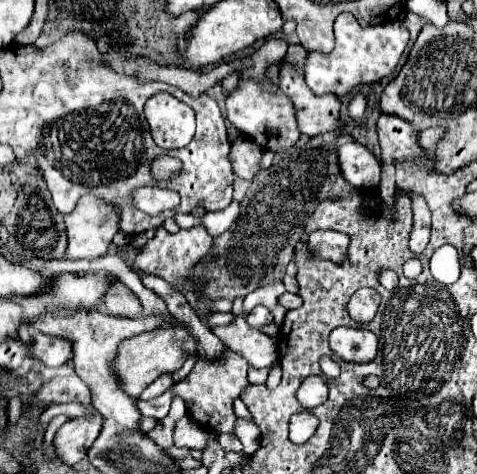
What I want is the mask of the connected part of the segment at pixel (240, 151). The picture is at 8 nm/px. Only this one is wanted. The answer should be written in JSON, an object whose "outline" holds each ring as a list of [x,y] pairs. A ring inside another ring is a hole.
{"outline":[[[237,139],[231,147],[231,167],[233,167],[233,173],[239,177],[239,179],[247,179],[251,181],[257,171],[259,171],[259,159],[263,155],[263,149],[259,145],[255,145],[253,141],[249,139]]]}

